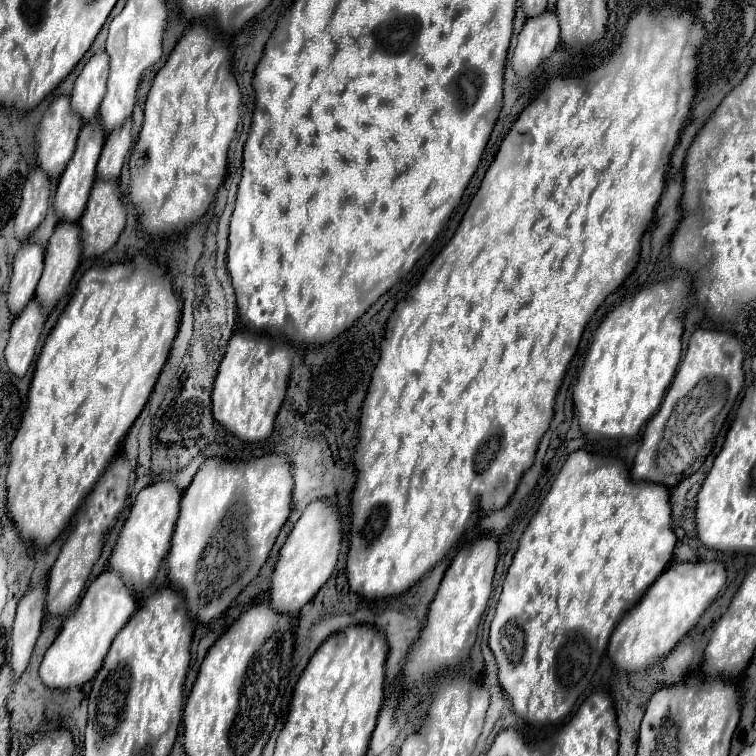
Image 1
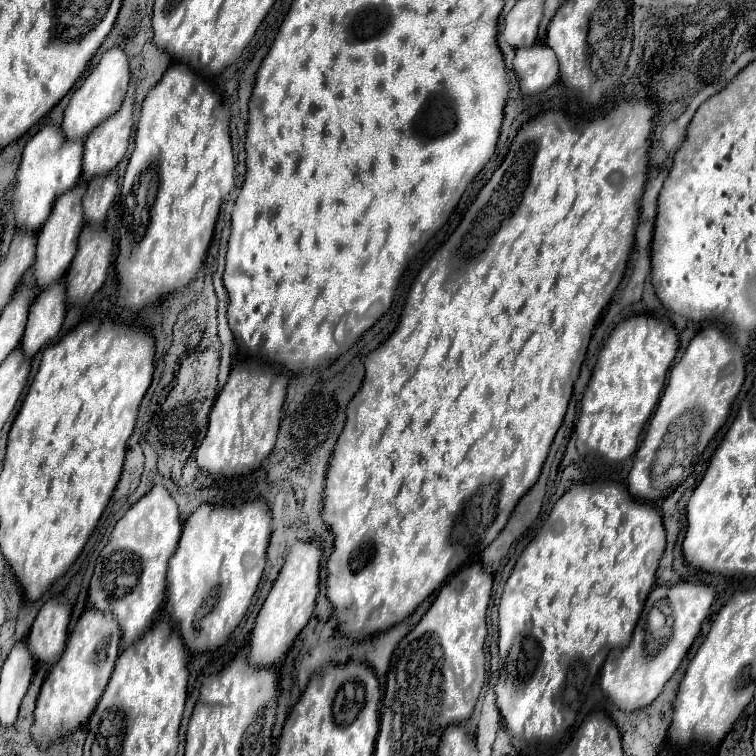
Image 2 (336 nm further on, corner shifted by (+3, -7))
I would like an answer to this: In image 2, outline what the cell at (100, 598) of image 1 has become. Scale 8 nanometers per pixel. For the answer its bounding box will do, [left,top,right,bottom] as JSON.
[31,608,121,748]

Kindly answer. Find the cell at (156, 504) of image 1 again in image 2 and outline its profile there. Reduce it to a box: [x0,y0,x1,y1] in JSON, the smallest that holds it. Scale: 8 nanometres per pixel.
[89,486,181,644]

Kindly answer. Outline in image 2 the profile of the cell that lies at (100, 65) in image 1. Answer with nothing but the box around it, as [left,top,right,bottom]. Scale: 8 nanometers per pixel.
[61,46,131,140]

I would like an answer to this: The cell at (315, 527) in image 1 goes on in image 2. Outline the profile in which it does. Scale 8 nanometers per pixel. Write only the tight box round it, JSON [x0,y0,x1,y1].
[249,542,321,668]

